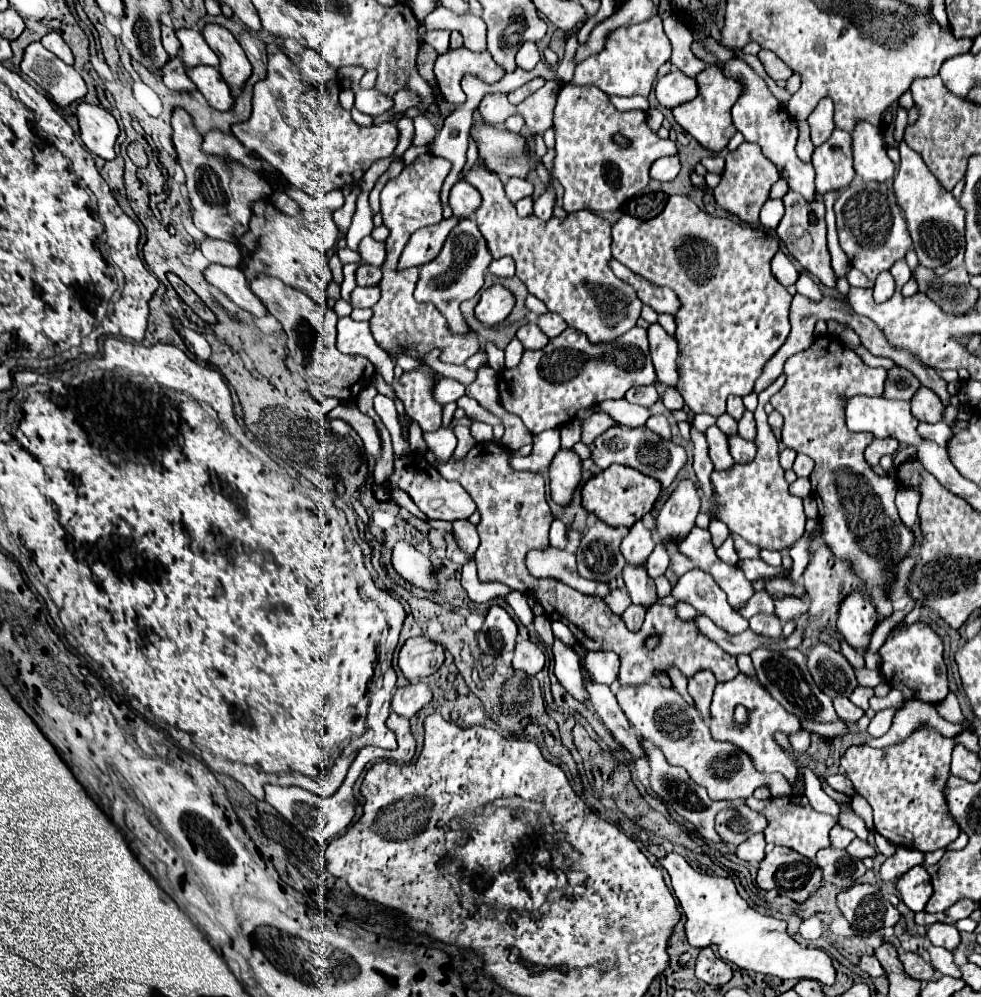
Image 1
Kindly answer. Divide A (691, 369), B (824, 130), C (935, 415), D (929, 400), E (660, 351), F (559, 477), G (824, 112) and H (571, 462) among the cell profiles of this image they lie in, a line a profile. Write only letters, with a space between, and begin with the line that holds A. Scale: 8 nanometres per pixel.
A
B G
C D
E
F H

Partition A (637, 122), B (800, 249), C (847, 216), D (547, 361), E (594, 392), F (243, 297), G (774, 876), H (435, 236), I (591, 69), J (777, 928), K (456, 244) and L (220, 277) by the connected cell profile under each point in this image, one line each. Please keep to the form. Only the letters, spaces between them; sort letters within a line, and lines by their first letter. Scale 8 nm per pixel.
A
B
C
D E
F L
G
H
I
J
K

